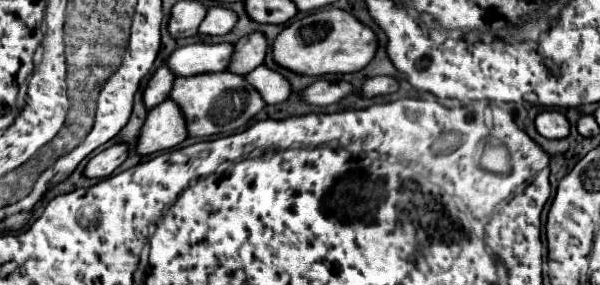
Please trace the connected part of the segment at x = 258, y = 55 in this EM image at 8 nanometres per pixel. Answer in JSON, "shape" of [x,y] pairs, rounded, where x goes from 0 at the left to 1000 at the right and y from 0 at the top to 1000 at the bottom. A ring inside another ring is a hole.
{"shape":[[[435,109],[408,123],[392,158],[392,200],[382,228],[382,249],[412,263],[442,214],[442,193],[445,193],[445,130]]]}

